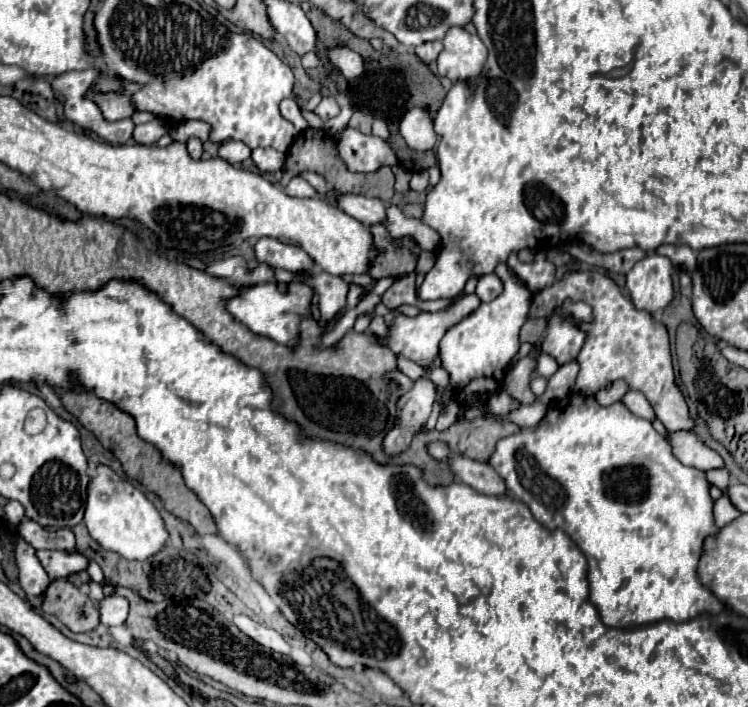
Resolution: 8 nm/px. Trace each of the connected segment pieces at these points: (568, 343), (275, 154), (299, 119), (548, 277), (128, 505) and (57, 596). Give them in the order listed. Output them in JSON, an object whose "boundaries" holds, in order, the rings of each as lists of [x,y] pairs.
{"boundaries":[[[[566,299],[548,321],[542,351],[556,357],[560,365],[576,359],[588,337],[586,331],[582,331],[584,323],[592,323],[592,307],[584,301]]],[[[256,147],[256,149],[252,149],[252,161],[254,161],[254,165],[262,173],[282,171],[284,159],[286,157],[280,151],[276,151],[276,149],[268,149],[268,147]]],[[[284,99],[284,101],[280,103],[280,113],[282,113],[288,121],[292,121],[298,131],[304,131],[304,129],[308,127],[308,123],[306,123],[306,119],[302,117],[300,107],[296,105],[294,99]]],[[[538,251],[530,263],[518,261],[518,257],[512,253],[512,257],[508,257],[508,265],[532,293],[540,293],[556,281],[556,265],[548,261],[544,251]]],[[[92,479],[88,485],[88,501],[84,511],[84,523],[94,541],[98,541],[108,551],[116,551],[126,559],[138,559],[138,561],[150,557],[152,553],[160,551],[166,545],[168,531],[164,527],[164,521],[158,509],[146,499],[146,495],[140,489],[136,487],[122,489],[114,493],[114,497],[108,503],[102,503],[98,499],[100,489],[96,487],[98,487],[96,479]]],[[[64,579],[52,581],[48,585],[42,609],[44,613],[56,615],[74,633],[86,633],[98,625],[98,611],[94,609],[88,595],[80,593],[78,587]]]]}

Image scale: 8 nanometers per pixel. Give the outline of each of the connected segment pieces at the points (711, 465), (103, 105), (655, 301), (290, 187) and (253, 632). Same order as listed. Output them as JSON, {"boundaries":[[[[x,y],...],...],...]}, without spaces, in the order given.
{"boundaries":[[[[670,433],[670,445],[674,455],[690,467],[696,467],[700,471],[708,471],[708,469],[724,469],[724,461],[722,457],[710,449],[708,445],[702,443],[700,437],[696,437],[694,433]]],[[[100,73],[100,75],[94,79],[94,83],[104,81],[104,79],[114,79],[114,81],[118,81],[118,83],[120,83],[120,91],[100,93],[100,91],[96,91],[94,87],[90,87],[84,97],[90,99],[90,101],[94,101],[94,103],[100,107],[100,111],[102,111],[102,115],[104,115],[106,121],[118,121],[118,119],[132,117],[134,111],[136,111],[136,107],[134,107],[134,103],[132,103],[132,95],[134,95],[142,85],[140,85],[140,83],[134,83],[134,81],[128,81],[128,79],[124,79],[124,77],[108,75],[108,73]]],[[[650,253],[628,271],[626,289],[636,309],[656,313],[672,301],[674,289],[670,267],[668,257]]],[[[292,177],[290,183],[284,187],[284,191],[292,197],[316,197],[316,189],[302,177]]],[[[236,615],[232,621],[234,621],[234,625],[236,625],[244,635],[248,635],[248,637],[250,637],[252,641],[256,641],[258,645],[268,647],[268,649],[274,649],[274,651],[278,651],[278,653],[286,653],[286,651],[288,651],[288,643],[284,641],[284,637],[282,637],[278,631],[268,629],[268,627],[252,621],[252,619],[246,617],[246,615]]]]}

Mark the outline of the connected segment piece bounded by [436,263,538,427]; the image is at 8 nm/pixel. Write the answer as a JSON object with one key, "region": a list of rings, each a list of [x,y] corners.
{"region":[[[506,263],[498,265],[494,273],[500,273],[500,279],[504,285],[502,293],[494,301],[482,303],[474,313],[470,313],[458,325],[448,329],[444,339],[440,341],[440,359],[442,359],[444,371],[448,373],[450,383],[448,383],[448,387],[438,389],[436,401],[442,405],[442,413],[446,411],[446,407],[450,403],[458,403],[460,405],[458,419],[474,421],[480,417],[486,417],[486,419],[494,417],[498,421],[510,421],[520,427],[532,427],[538,423],[536,421],[536,413],[538,413],[536,403],[520,405],[514,411],[510,411],[508,415],[492,415],[488,411],[488,401],[492,399],[492,395],[496,395],[504,387],[506,369],[518,355],[520,327],[528,319],[530,301],[532,301],[532,293],[528,289],[524,289],[524,285],[518,285],[512,279]]]}

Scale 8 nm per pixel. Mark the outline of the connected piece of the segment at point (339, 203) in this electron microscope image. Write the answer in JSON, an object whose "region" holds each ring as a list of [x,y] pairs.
{"region":[[[334,187],[328,189],[326,197],[330,205],[340,207],[344,213],[358,219],[364,225],[380,223],[384,219],[384,201],[380,199],[372,199],[372,197],[356,195],[356,193],[340,193]]]}

